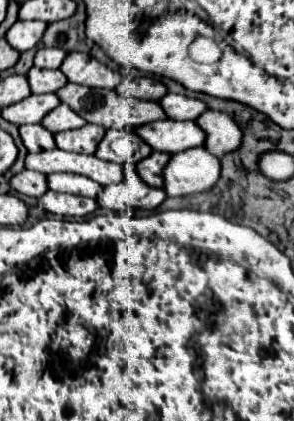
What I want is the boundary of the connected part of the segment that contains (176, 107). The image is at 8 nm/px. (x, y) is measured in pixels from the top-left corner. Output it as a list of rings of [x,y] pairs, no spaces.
[[[167,94],[161,98],[161,108],[171,120],[197,120],[207,110],[207,104],[199,98],[189,98],[183,94]]]

